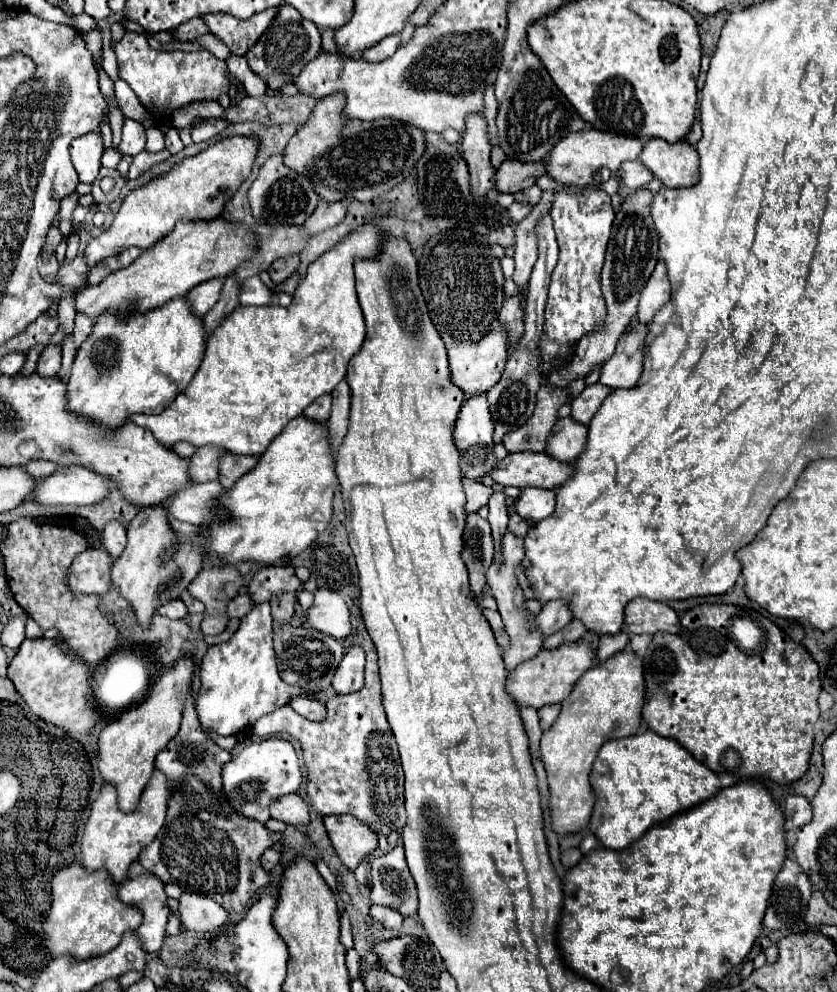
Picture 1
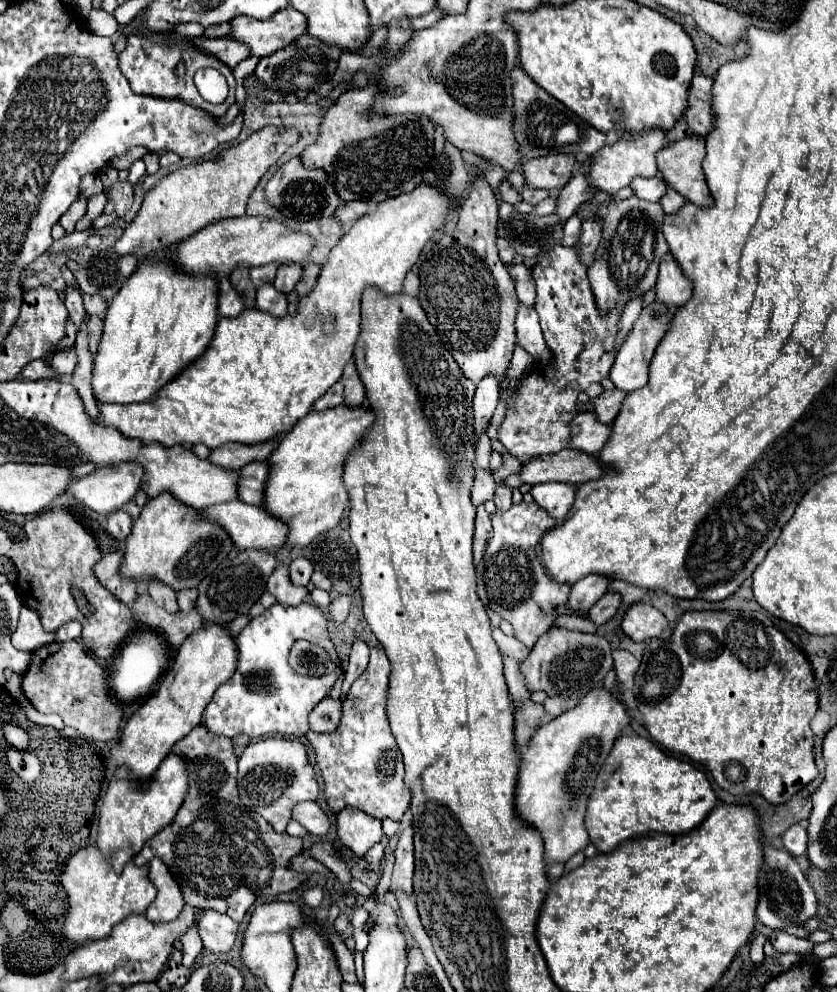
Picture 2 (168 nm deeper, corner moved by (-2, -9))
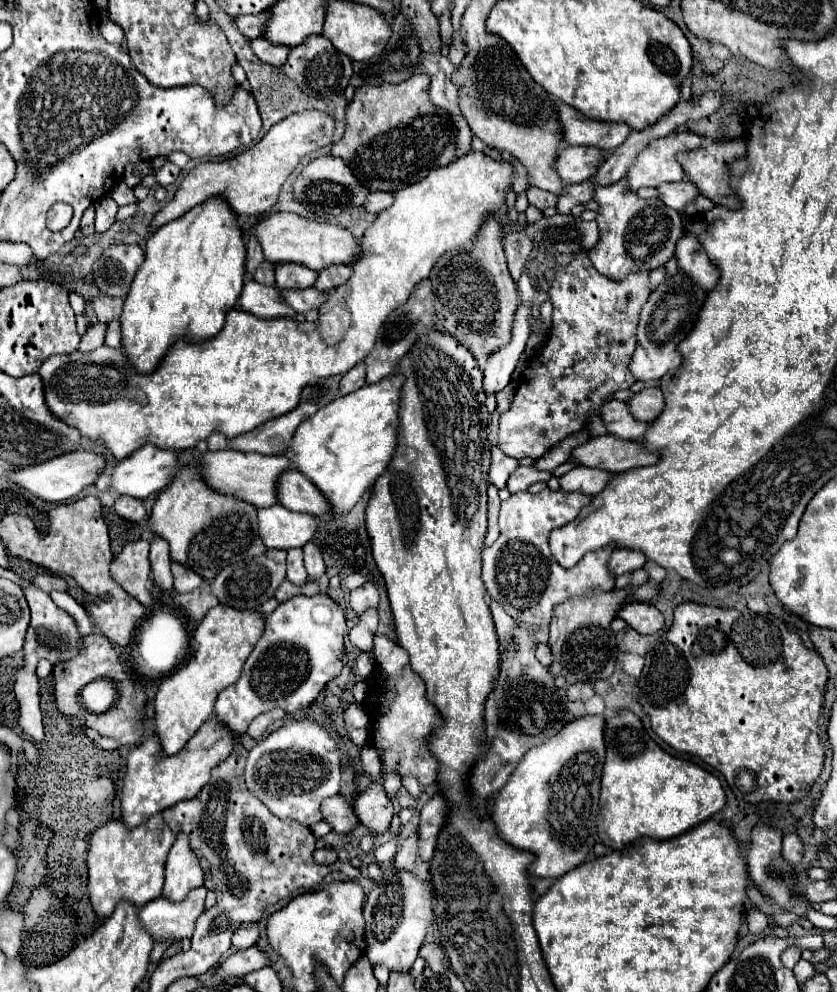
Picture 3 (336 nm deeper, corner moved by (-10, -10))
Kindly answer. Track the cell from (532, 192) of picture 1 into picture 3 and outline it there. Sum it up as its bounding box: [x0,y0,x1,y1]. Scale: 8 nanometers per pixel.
[526,186,558,210]

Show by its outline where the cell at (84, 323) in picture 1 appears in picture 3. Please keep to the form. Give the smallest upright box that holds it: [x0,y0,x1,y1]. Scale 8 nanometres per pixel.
[106,320,122,348]

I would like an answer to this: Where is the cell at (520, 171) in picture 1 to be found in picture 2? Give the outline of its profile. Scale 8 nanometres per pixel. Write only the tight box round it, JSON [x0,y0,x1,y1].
[522,155,576,191]

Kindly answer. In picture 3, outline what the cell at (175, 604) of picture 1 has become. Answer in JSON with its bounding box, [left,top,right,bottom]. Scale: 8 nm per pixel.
[150,538,172,592]

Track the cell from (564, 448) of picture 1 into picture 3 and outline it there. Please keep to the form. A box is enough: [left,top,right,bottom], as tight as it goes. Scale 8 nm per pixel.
[602,400,648,440]

